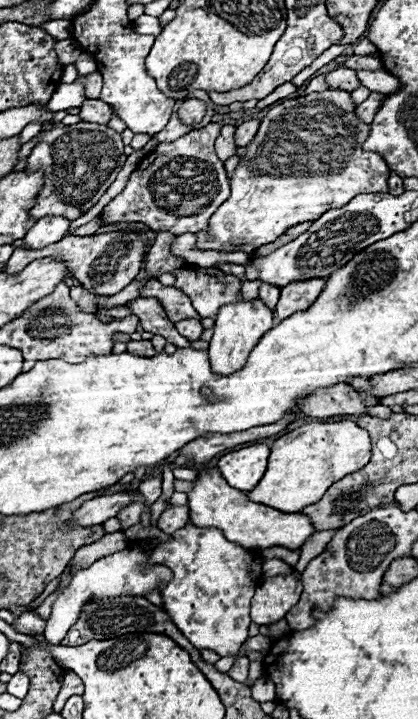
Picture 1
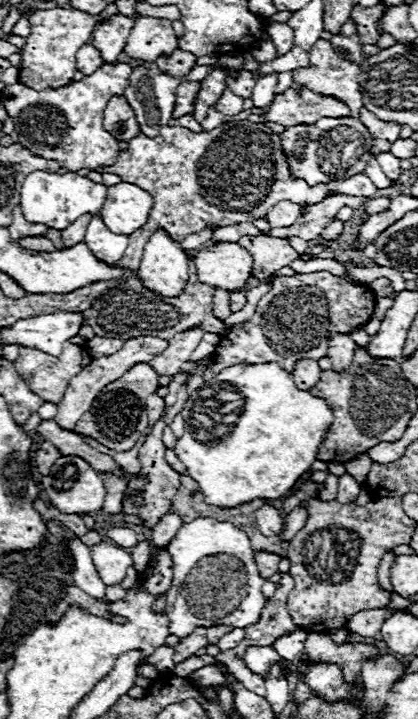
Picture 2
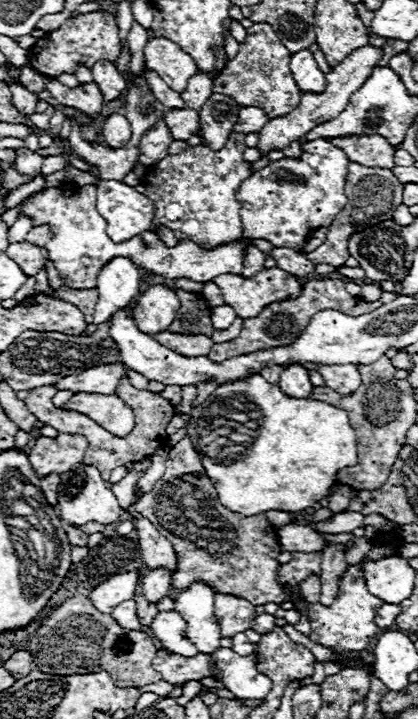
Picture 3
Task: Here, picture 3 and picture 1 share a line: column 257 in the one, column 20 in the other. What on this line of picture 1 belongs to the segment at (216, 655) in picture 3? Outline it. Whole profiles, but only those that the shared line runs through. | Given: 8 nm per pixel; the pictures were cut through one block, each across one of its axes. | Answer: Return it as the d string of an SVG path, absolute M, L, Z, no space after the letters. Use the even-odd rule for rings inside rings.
M18 670L18 672L12 676L12 680L10 680L6 686L8 686L8 692L10 692L12 696L16 696L16 698L24 698L24 696L28 694L30 680L28 680L26 672Z

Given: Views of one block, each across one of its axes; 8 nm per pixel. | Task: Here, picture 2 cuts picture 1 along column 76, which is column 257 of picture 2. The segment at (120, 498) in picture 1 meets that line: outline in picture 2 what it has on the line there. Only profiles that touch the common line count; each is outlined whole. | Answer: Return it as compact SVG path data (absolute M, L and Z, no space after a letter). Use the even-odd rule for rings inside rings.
M264 504L254 512L256 524L264 536L278 536L284 530L284 516L270 504Z

